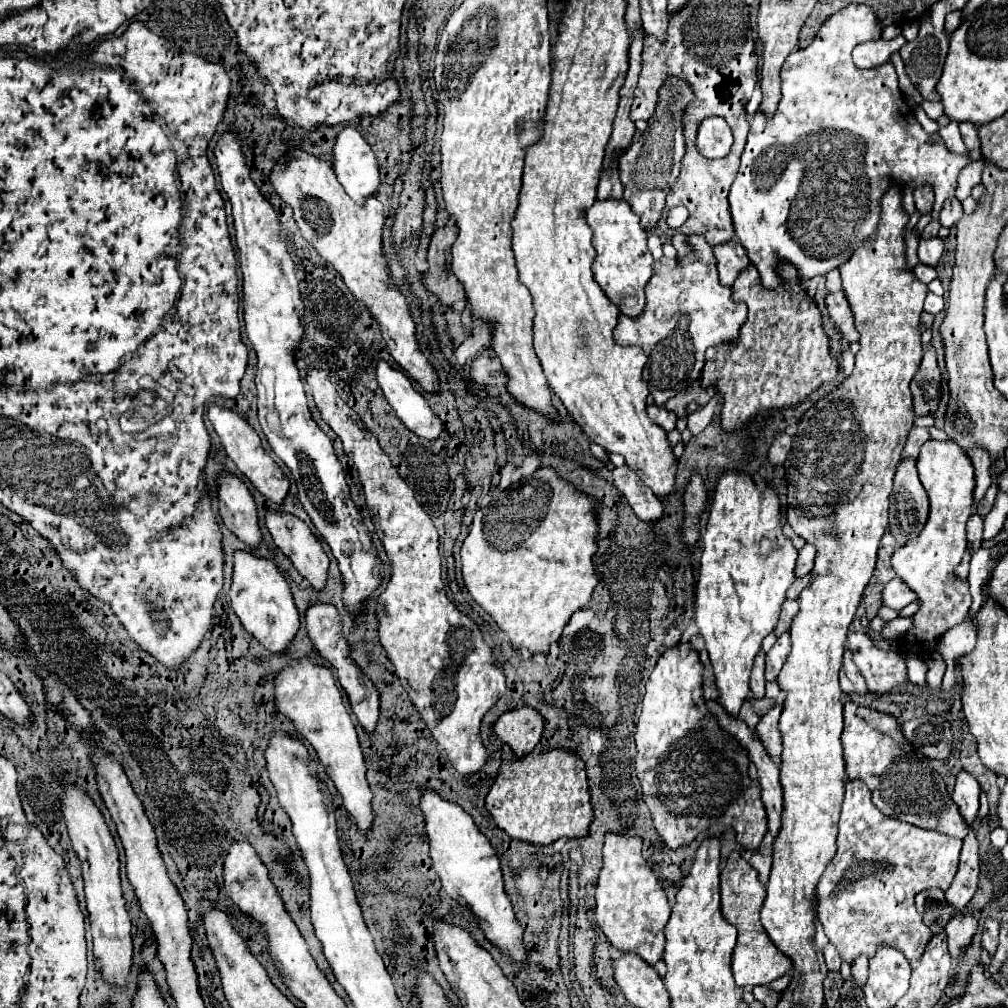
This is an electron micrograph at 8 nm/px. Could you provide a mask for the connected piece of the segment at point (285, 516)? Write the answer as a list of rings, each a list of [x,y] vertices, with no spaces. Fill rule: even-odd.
[[[268,511],[266,513],[266,527],[268,527],[276,547],[294,563],[294,567],[300,571],[300,575],[306,577],[314,589],[322,589],[326,583],[326,571],[328,571],[330,561],[322,549],[322,543],[310,531],[310,527],[302,519],[298,519],[296,515],[290,515],[284,511]]]

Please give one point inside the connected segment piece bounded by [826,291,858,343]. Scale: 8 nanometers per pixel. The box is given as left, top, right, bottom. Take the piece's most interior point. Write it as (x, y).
(838, 309)

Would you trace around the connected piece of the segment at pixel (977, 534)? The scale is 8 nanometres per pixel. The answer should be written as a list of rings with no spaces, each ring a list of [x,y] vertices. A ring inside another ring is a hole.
[[[972,513],[966,525],[969,552],[972,555],[974,551],[980,549],[983,542],[984,517],[978,513]]]

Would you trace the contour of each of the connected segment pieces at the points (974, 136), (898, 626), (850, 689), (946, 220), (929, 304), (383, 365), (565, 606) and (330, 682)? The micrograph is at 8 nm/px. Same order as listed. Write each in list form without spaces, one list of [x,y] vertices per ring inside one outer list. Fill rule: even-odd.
[[[962,123],[962,125],[960,125],[960,133],[962,133],[962,139],[964,139],[968,151],[976,151],[976,149],[980,149],[978,129],[976,129],[974,125],[966,125],[966,123]]]
[[[892,619],[892,621],[888,621],[884,627],[882,627],[882,637],[884,639],[898,639],[898,637],[902,637],[902,633],[906,631],[906,629],[910,629],[910,619]]]
[[[850,653],[844,655],[844,663],[840,669],[840,687],[844,693],[858,693],[858,695],[866,695],[866,683],[862,681],[862,675],[858,673],[856,665],[850,661]]]
[[[958,199],[946,201],[946,205],[940,211],[940,223],[942,223],[942,227],[948,227],[948,229],[954,227],[954,223],[960,217],[962,217],[962,205],[960,205],[960,201]]]
[[[928,291],[926,301],[924,301],[924,311],[926,311],[926,313],[936,315],[936,313],[938,313],[938,311],[942,311],[942,309],[944,309],[944,299],[942,299],[942,297],[936,297],[934,293],[930,293],[930,291]]]
[[[376,359],[376,369],[378,385],[396,417],[418,437],[428,441],[438,439],[442,433],[442,421],[432,413],[410,377],[400,369],[390,367],[384,359]]]
[[[540,467],[536,469],[530,477],[518,481],[516,485],[512,485],[510,489],[502,491],[502,493],[496,493],[494,501],[488,505],[488,507],[482,507],[476,515],[474,515],[474,521],[472,521],[472,527],[470,527],[470,533],[462,545],[462,551],[460,551],[460,557],[462,557],[462,579],[464,579],[464,585],[468,589],[468,593],[472,595],[472,599],[498,623],[498,627],[510,637],[510,643],[512,647],[516,649],[522,649],[522,645],[526,649],[530,649],[530,653],[542,653],[546,655],[550,645],[556,643],[564,631],[564,627],[568,625],[570,617],[574,611],[582,609],[588,601],[590,601],[590,595],[598,583],[598,577],[594,575],[594,567],[592,567],[592,555],[594,555],[594,549],[596,549],[596,535],[598,535],[598,527],[596,527],[596,515],[594,515],[594,507],[598,505],[596,499],[588,497],[588,495],[582,495],[578,493],[570,483],[558,479],[558,475],[550,469],[550,467]]]
[[[292,659],[288,667],[276,673],[274,691],[276,691],[274,701],[278,713],[288,717],[294,729],[314,747],[328,777],[334,781],[338,793],[342,795],[344,807],[354,817],[358,829],[366,833],[372,821],[372,809],[370,809],[372,791],[366,781],[362,747],[358,743],[358,735],[352,725],[352,719],[342,703],[342,693],[336,687],[332,671],[324,665],[312,663],[310,659]]]

